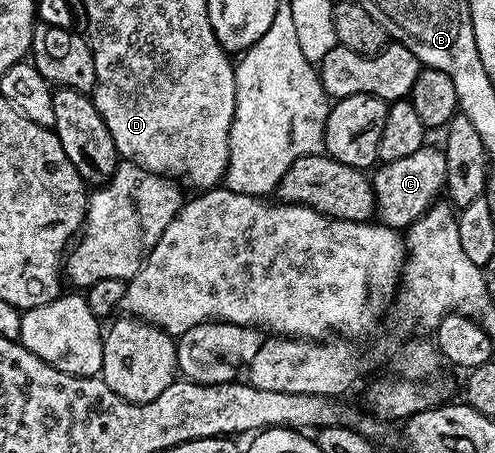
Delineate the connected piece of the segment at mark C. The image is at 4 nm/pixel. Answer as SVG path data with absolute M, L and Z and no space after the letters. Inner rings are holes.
M432 143L419 147L403 159L387 161L376 166L372 174L373 190L377 200L376 220L398 231L408 230L446 192L447 159L444 148L437 149ZM377 173L377 174L376 174Z

